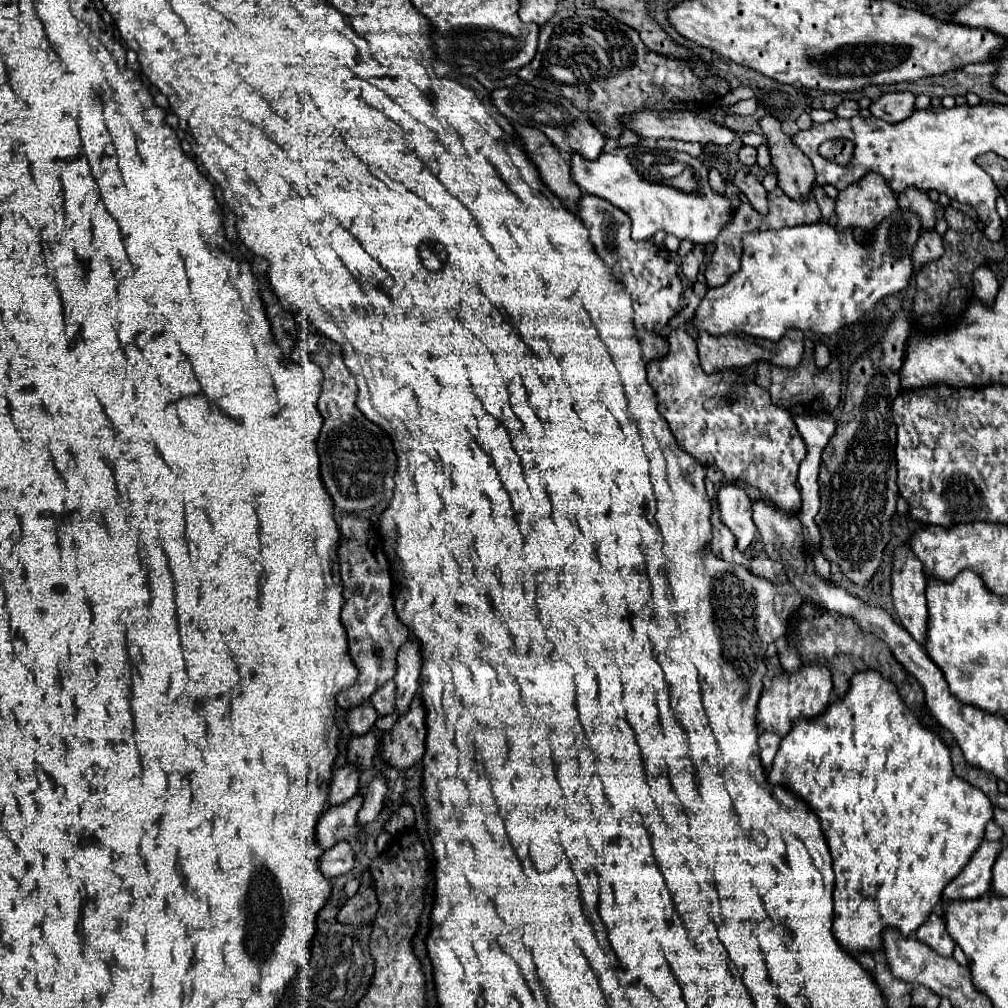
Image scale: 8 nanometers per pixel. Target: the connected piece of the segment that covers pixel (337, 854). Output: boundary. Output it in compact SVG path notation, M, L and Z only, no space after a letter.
M340 841L332 849L328 849L322 857L322 873L326 877L346 875L354 867L354 851L346 841Z

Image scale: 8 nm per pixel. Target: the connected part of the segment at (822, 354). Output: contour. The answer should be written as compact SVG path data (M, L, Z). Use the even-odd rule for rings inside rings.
M818 341L816 347L814 347L814 359L816 359L818 369L824 369L832 361L832 353L830 353L830 349L822 341Z

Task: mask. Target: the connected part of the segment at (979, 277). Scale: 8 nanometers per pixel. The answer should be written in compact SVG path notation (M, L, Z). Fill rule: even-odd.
M988 265L978 267L974 271L974 295L984 305L992 305L996 293L998 293L998 279L996 279L994 271Z

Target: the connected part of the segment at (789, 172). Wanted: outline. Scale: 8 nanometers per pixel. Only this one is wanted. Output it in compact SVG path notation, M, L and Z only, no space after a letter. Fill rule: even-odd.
M764 115L760 121L772 155L772 165L778 175L778 187L796 201L802 201L814 183L814 167L810 159L792 143L792 137L780 129L780 121L774 115Z

